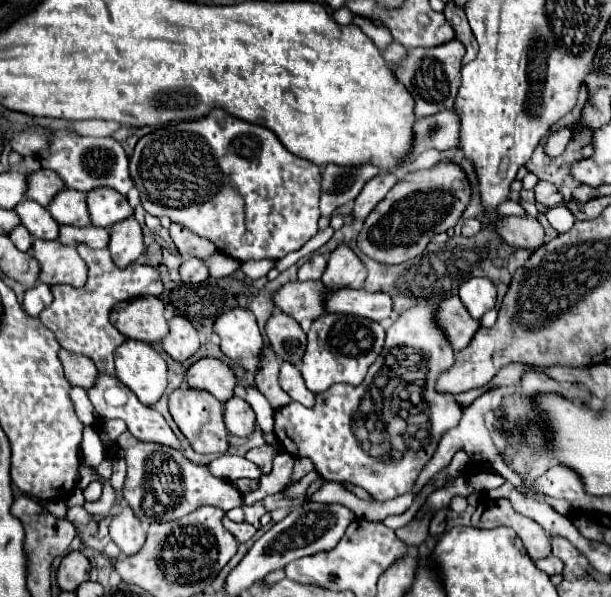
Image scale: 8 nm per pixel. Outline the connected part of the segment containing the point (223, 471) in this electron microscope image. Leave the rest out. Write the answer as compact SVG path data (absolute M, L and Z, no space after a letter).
M221 454L219 458L215 458L211 464L209 464L209 470L213 470L213 474L217 478L223 478L223 480L239 480L239 478L251 478L251 480L259 480L263 474L261 470L251 464L249 460L241 458L241 456L231 456L231 454Z

